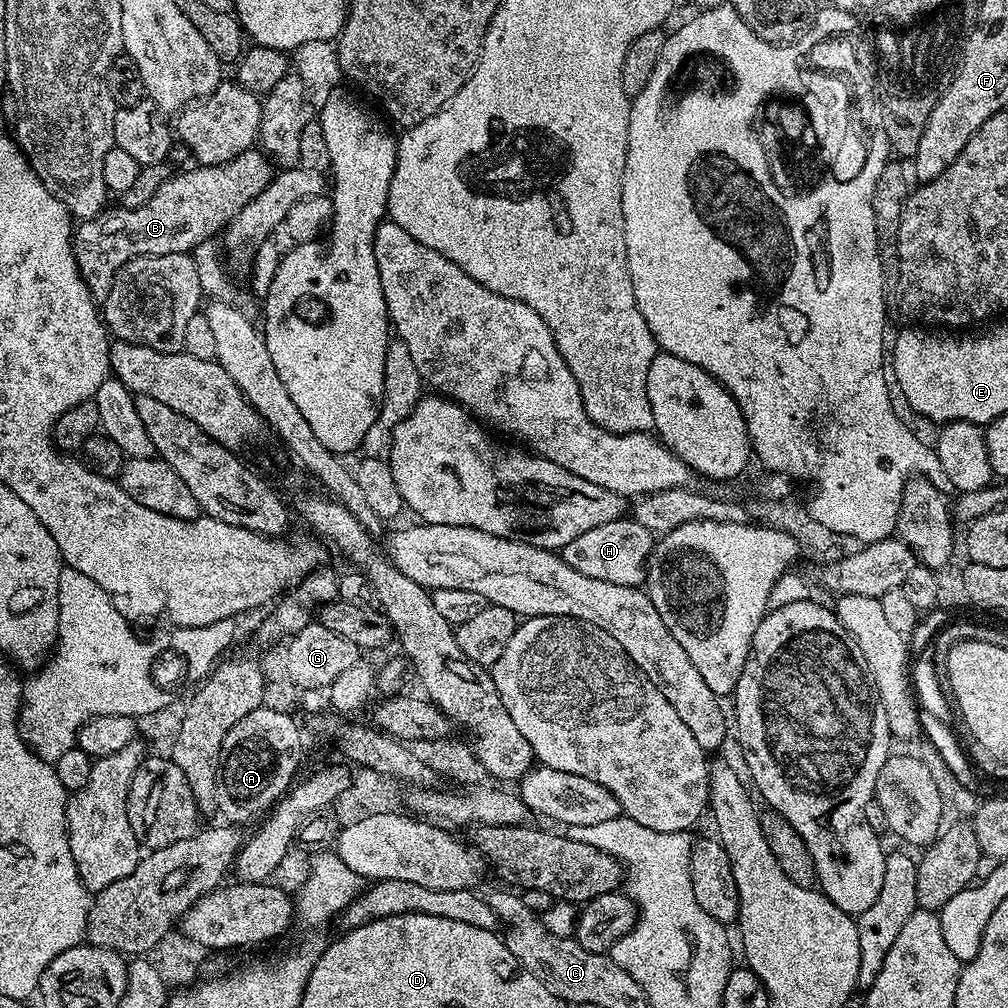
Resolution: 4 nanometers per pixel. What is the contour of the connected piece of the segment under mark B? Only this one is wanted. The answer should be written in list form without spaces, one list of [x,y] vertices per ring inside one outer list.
[[[256,146],[226,163],[199,165],[193,169],[170,176],[140,207],[108,208],[77,225],[73,233],[75,260],[81,280],[91,290],[94,300],[103,302],[107,298],[117,271],[131,258],[193,253],[256,198],[276,173],[271,159]]]

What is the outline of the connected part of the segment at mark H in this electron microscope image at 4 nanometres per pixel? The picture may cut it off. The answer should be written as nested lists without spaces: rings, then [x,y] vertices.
[[[621,518],[586,530],[586,534],[574,538],[574,542],[566,542],[558,554],[566,566],[574,566],[574,570],[586,574],[586,578],[602,578],[602,582],[614,582],[614,586],[634,588],[645,583],[653,543],[654,533],[650,529],[639,525],[633,518]]]

